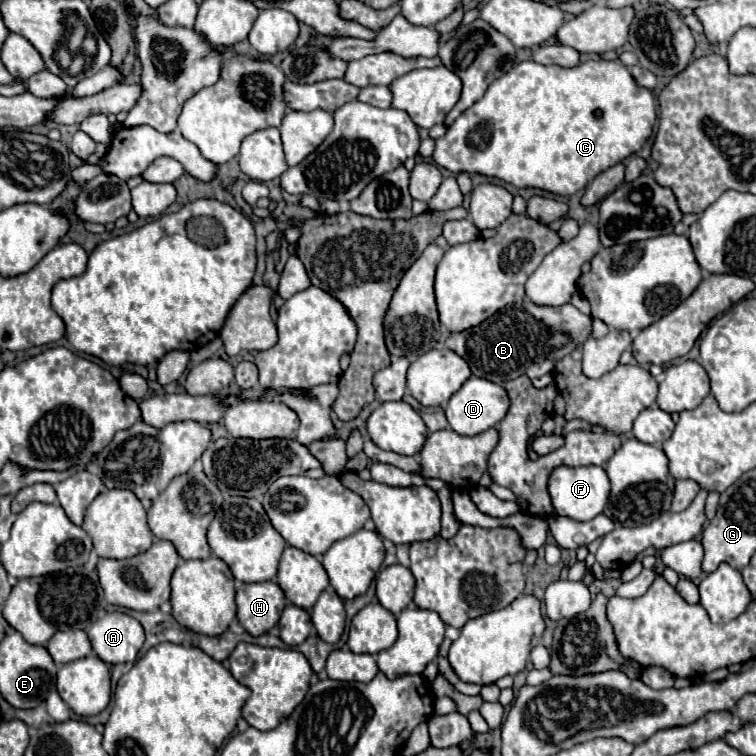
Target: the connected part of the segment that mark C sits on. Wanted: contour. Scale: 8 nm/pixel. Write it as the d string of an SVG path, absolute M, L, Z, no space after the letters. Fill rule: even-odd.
M590 59L590 61L578 63L576 67L556 67L556 65L540 65L540 63L534 63L534 61L522 61L522 63L514 65L512 71L508 71L500 79L492 81L490 87L486 89L484 97L480 101L476 101L470 109L466 109L448 127L448 131L444 133L444 137L440 137L436 141L436 149L434 149L432 161L436 165L446 167L452 173L460 173L460 171L482 173L482 175L498 177L498 179L502 179L506 183L512 183L512 185L516 185L520 189L522 187L536 187L536 189L544 189L544 191L550 191L550 193L556 193L556 195L574 195L580 189L584 189L596 175L600 175L602 171L606 171L608 167L612 167L616 163L622 163L628 155L640 151L642 145L644 145L644 141L652 135L654 121L656 121L656 99L654 99L652 91L646 89L646 87L636 85L634 77L630 75L630 71L620 61L604 61L604 59L594 61L594 59ZM596 109L602 111L602 117L598 121L596 121L596 113L594 113Z

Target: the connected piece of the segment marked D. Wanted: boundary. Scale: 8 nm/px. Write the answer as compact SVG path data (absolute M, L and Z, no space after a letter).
M470 377L448 401L446 405L446 417L448 417L448 423L450 427L460 433L460 435L478 435L494 425L498 425L506 411L510 407L510 399L508 399L508 393L504 387L488 381L488 379L480 379L480 377Z

